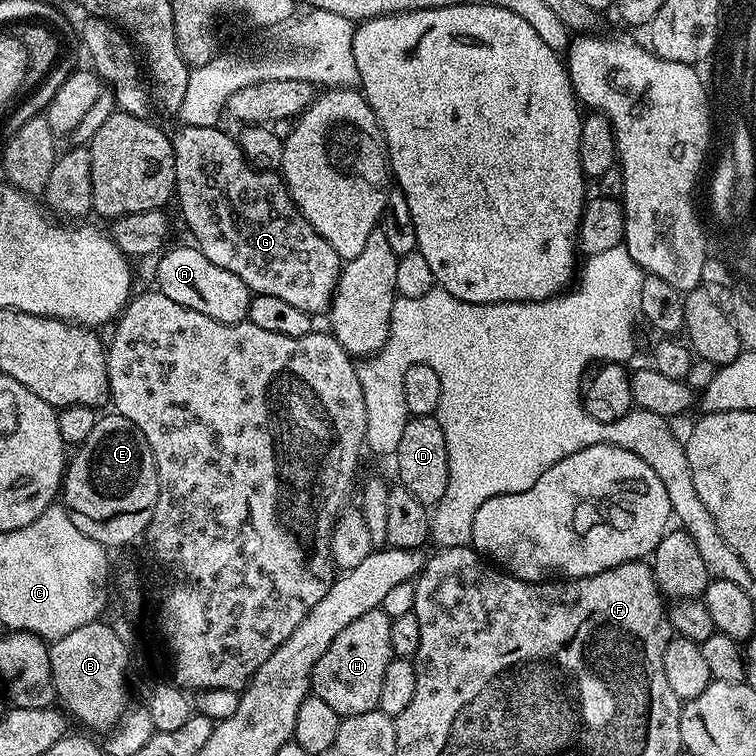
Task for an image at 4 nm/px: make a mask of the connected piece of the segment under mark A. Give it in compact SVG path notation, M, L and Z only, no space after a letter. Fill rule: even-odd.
M195 246L170 248L159 257L161 260L156 264L155 287L159 292L166 294L170 302L198 310L198 314L206 314L206 318L214 318L223 324L243 324L247 321L252 296L246 282L242 282L238 274L230 274L230 270L214 266L214 262L210 262L210 258L206 258L206 254L202 254Z

